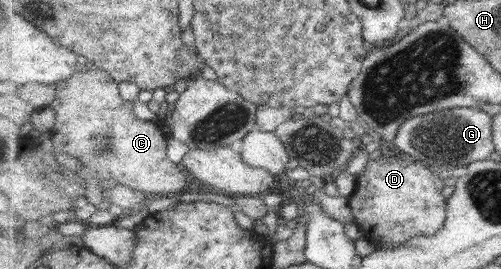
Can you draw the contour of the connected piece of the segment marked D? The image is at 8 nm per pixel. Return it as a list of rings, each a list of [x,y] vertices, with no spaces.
[[[382,156],[368,159],[363,171],[357,175],[358,188],[349,199],[349,207],[355,217],[360,231],[366,239],[371,240],[377,249],[391,249],[407,243],[414,237],[424,235],[429,237],[437,235],[446,226],[448,218],[448,198],[443,195],[445,189],[445,175],[441,170],[433,170],[431,167],[419,161],[414,161],[406,156]]]

